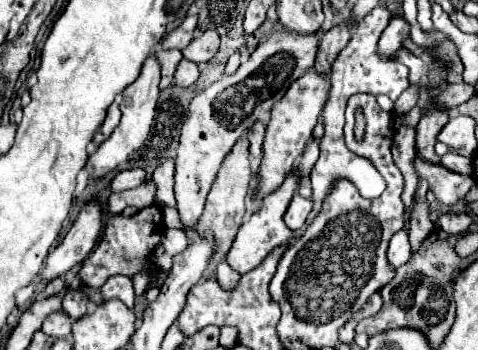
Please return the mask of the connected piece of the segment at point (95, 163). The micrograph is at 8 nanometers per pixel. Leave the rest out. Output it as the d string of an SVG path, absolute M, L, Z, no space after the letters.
M151 54L145 60L139 78L123 90L123 100L119 104L123 116L121 116L117 130L113 130L113 134L97 148L97 152L89 158L89 162L85 166L89 172L89 180L97 180L97 178L105 176L107 172L115 170L119 164L123 164L129 158L129 154L133 154L137 148L143 146L143 142L151 130L153 118L155 118L155 106L157 106L157 98L159 98L159 78L161 78L161 66L157 62L157 56Z

